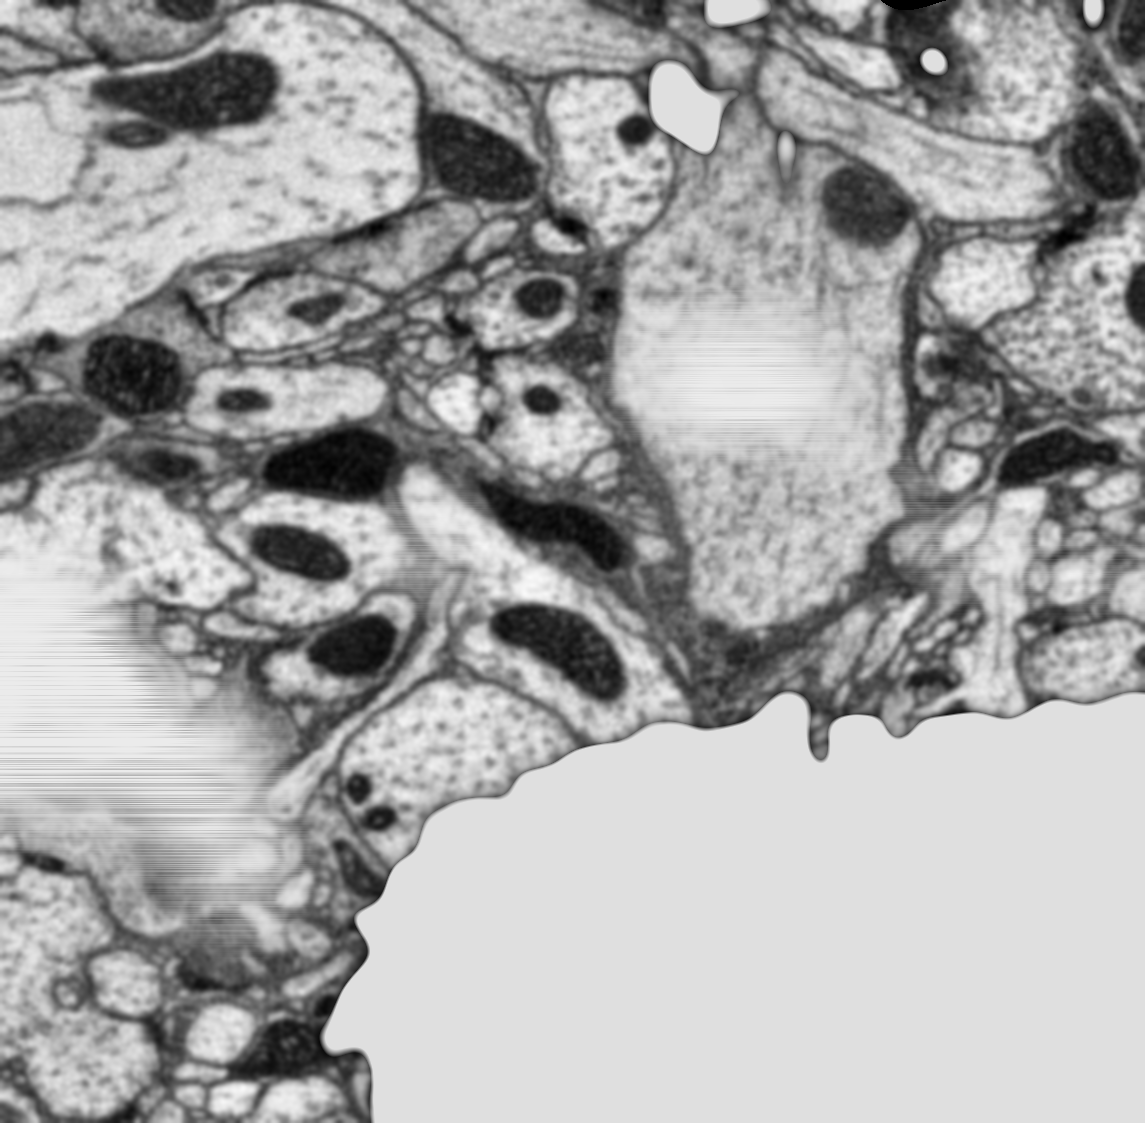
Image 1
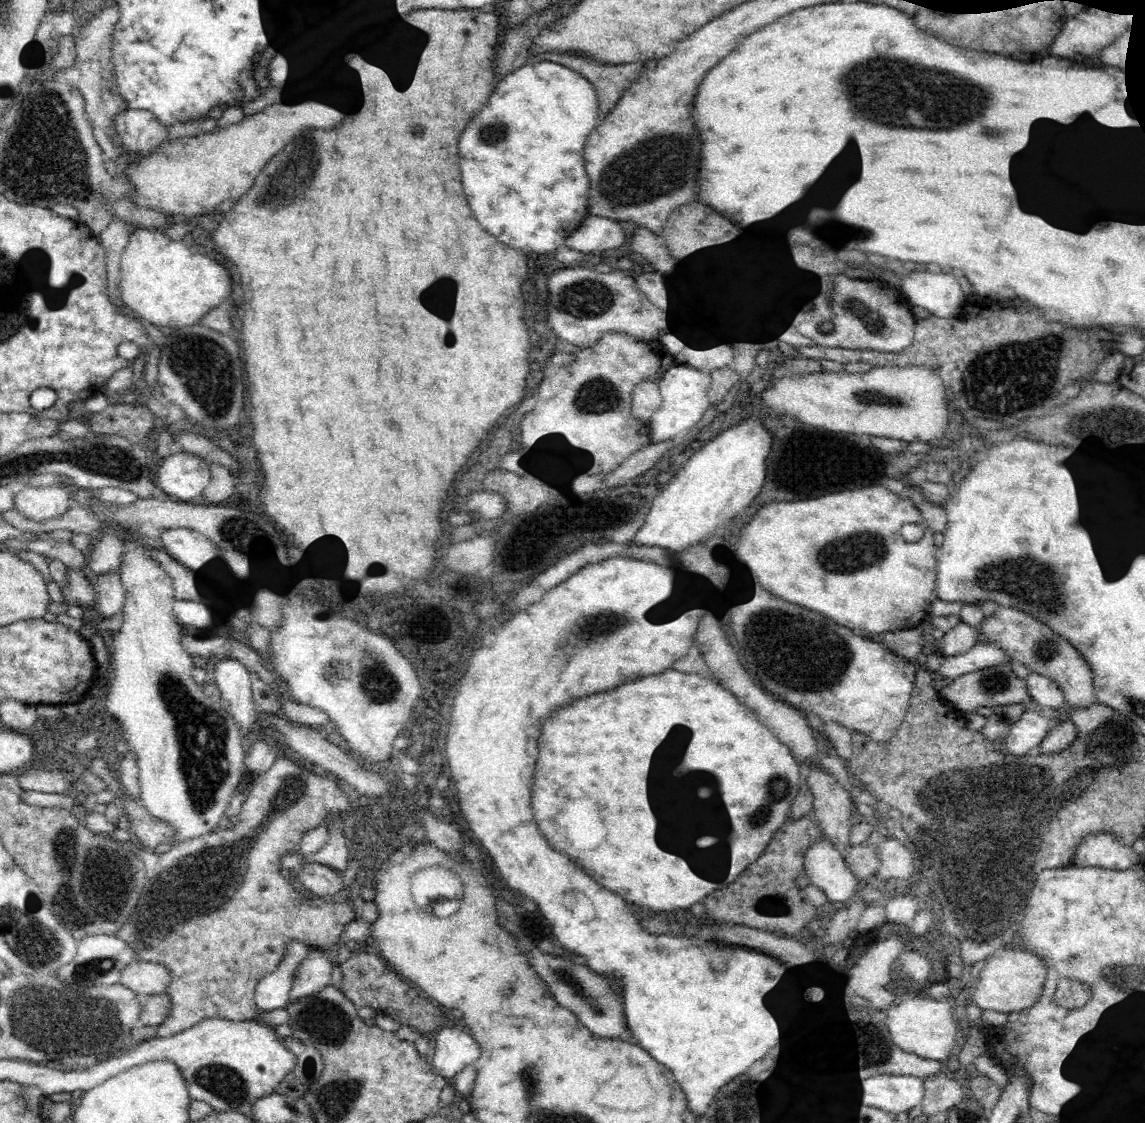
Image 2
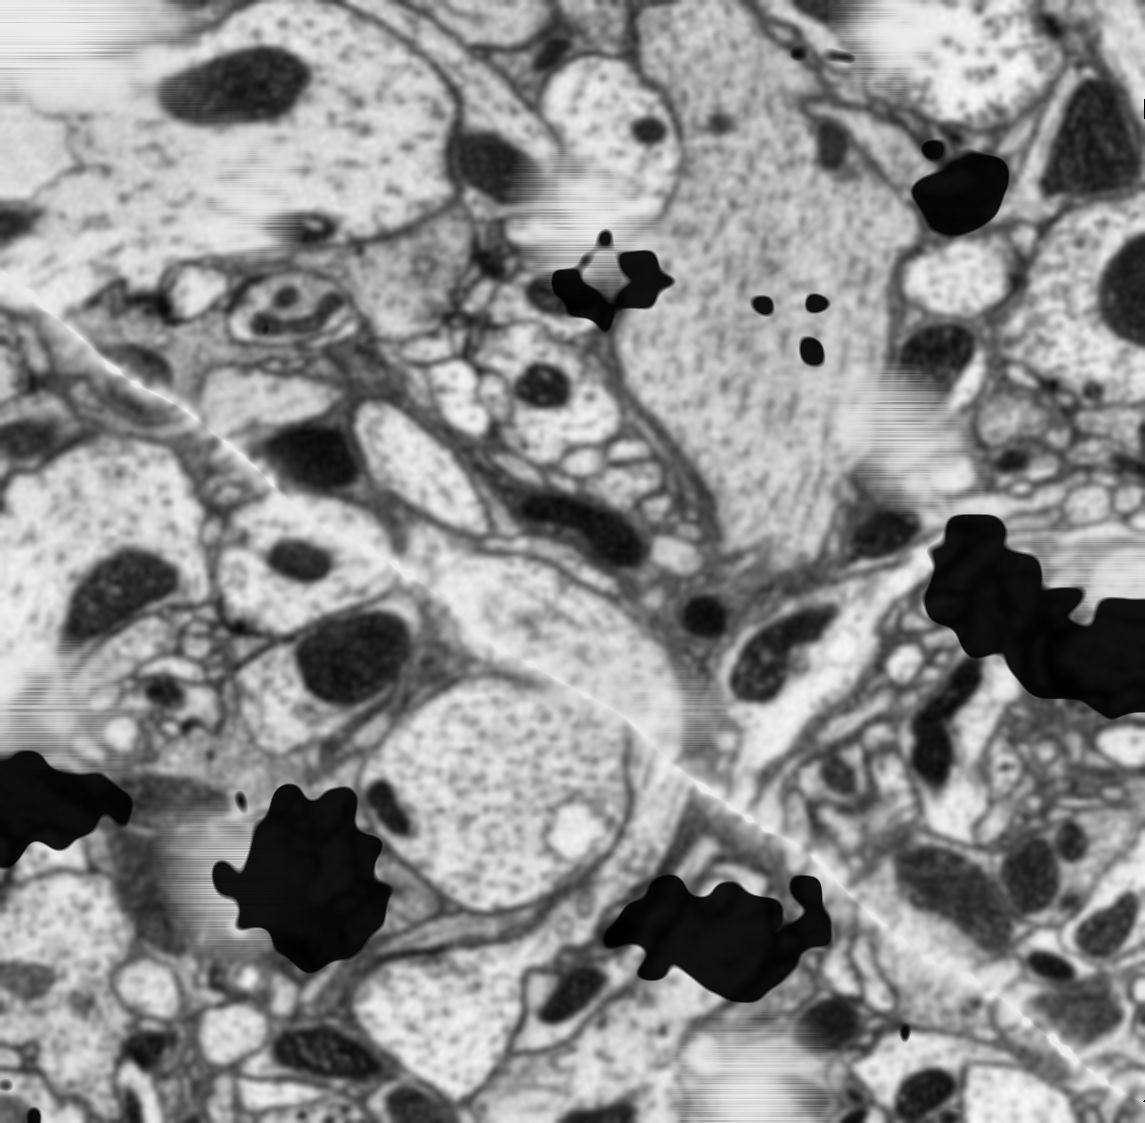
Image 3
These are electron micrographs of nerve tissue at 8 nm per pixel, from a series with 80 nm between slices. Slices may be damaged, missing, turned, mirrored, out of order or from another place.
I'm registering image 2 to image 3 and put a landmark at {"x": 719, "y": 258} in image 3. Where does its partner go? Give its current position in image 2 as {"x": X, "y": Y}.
{"x": 416, "y": 264}

